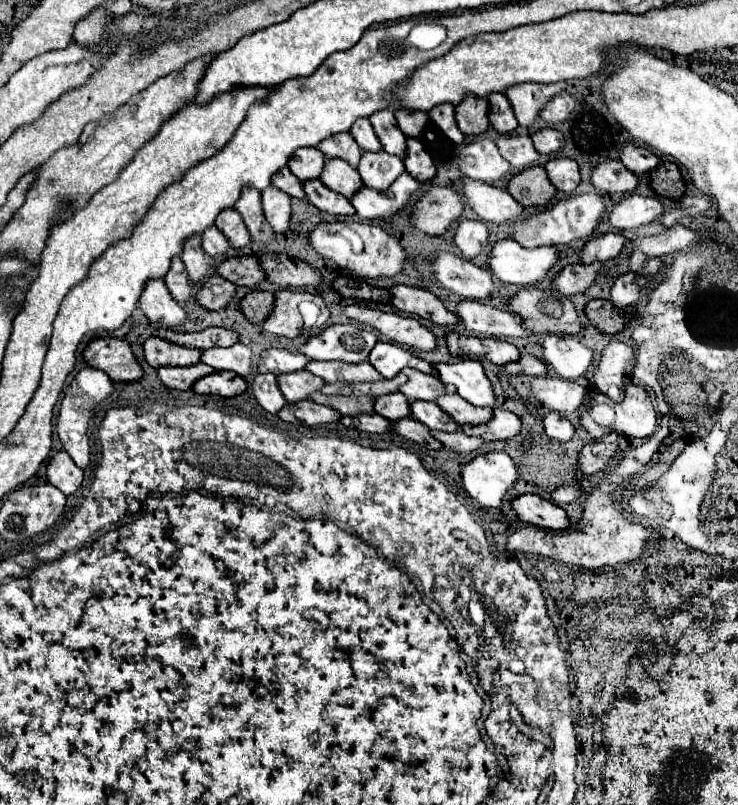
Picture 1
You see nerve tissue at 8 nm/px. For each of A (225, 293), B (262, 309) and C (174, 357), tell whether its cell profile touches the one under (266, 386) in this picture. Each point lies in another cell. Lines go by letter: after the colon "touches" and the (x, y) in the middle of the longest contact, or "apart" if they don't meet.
A: apart
B: apart
C: apart

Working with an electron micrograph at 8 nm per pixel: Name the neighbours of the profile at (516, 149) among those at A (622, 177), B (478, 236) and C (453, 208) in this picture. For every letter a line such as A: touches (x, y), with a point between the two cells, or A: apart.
A: apart
B: apart
C: apart

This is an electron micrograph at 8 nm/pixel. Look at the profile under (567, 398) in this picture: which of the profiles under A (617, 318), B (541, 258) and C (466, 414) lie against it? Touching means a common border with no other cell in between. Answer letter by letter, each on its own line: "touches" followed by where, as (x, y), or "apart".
A: apart
B: apart
C: apart

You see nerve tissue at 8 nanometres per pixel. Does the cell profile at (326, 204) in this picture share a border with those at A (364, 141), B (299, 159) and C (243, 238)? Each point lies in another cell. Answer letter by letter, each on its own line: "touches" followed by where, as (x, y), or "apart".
A: apart
B: touches (310, 180)
C: apart

